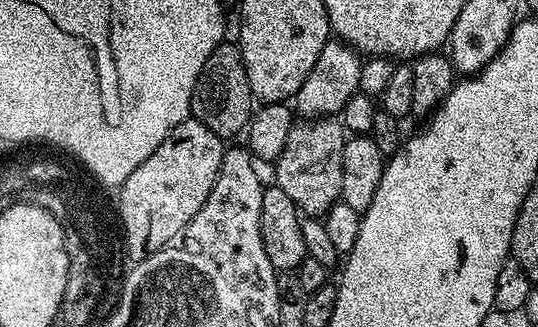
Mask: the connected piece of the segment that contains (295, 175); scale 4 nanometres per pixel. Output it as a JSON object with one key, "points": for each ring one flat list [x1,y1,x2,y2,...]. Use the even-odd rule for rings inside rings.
{"points":[[310,118,305,122,295,123,288,134,288,142,284,142,284,150,279,154,274,168,273,183,298,208,299,213,310,218,322,218,330,211,330,207,339,203,342,191,340,190,340,178,342,177,342,148,338,145,338,139,347,138,348,133,338,118]]}

